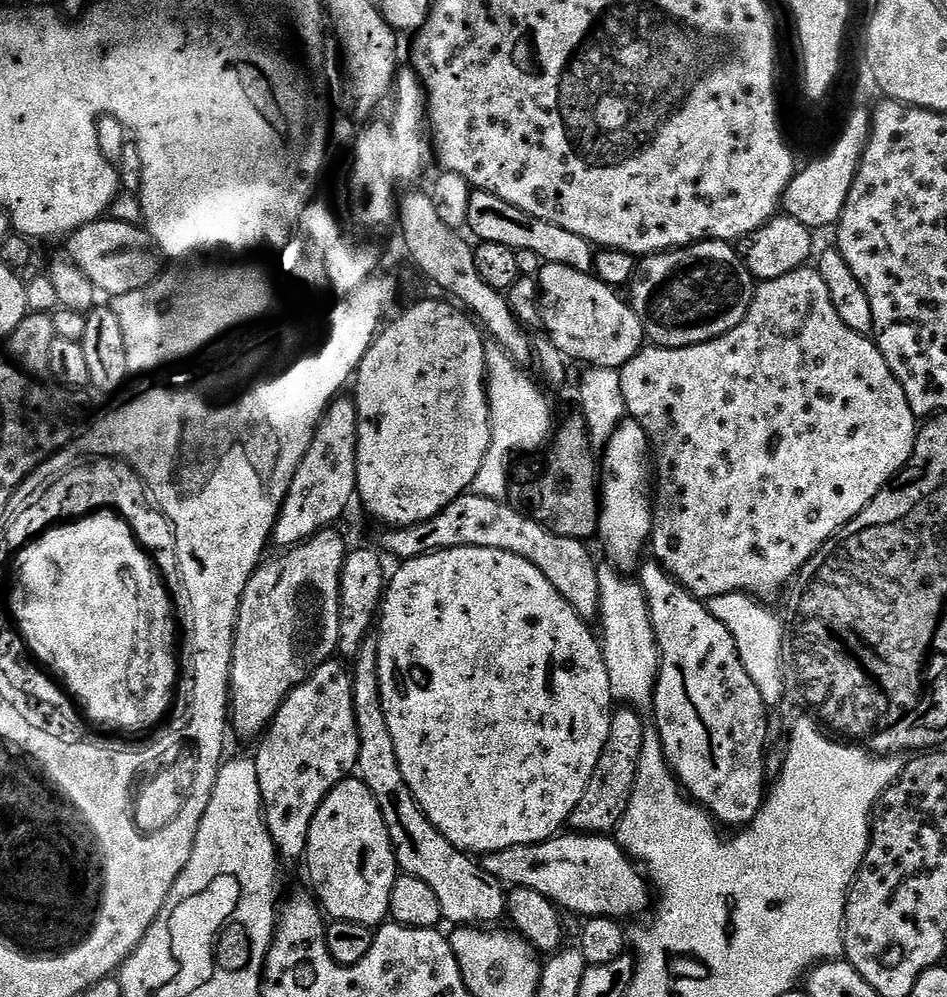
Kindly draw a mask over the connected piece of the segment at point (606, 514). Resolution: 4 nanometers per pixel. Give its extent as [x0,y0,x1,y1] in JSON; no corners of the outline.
[598,419,654,574]

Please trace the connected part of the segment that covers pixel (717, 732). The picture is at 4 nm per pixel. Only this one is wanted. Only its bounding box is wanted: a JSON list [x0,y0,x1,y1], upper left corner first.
[638,563,769,830]

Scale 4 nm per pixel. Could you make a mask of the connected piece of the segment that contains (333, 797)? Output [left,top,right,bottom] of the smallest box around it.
[307,778,398,926]

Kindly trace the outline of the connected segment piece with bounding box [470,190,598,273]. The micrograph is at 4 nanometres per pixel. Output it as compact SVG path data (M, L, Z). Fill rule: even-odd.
M475 191L471 202L471 231L476 231L486 244L501 244L522 251L533 251L538 254L544 264L561 264L570 266L570 270L591 273L596 267L597 249L586 238L578 238L578 234L570 234L570 230L562 230L562 226L554 226L554 222L542 222L542 218L534 218L534 214L526 214L526 210L518 210L518 206L510 206L510 202L502 202L489 192Z

